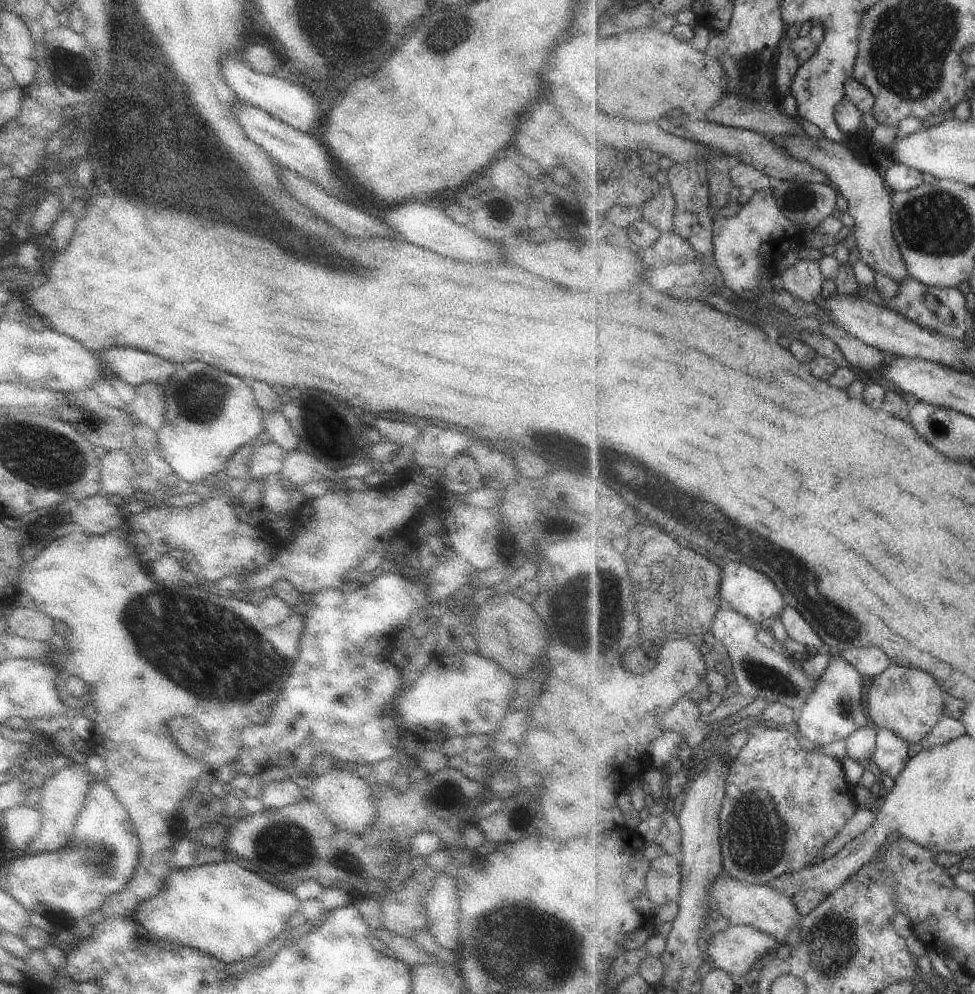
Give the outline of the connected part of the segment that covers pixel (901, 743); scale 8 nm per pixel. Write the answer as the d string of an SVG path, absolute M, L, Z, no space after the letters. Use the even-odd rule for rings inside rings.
M882 729L879 733L877 752L874 762L887 776L896 781L907 768L914 752L914 746L889 729Z

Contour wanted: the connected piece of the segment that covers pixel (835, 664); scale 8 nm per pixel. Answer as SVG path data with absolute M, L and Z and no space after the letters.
M835 658L830 661L826 672L818 679L814 690L810 690L808 700L799 718L799 730L814 743L826 746L839 740L847 741L858 730L868 727L868 714L864 700L866 676L850 662Z

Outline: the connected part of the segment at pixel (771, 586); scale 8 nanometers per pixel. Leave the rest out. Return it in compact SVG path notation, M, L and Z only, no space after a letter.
M728 562L723 569L723 586L721 597L725 607L732 607L737 612L747 616L753 623L761 625L764 620L781 615L786 609L786 600L776 582L772 582L764 572L742 564L742 562Z

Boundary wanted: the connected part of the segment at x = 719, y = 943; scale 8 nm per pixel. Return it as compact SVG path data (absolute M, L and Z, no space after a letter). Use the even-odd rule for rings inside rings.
M730 923L726 930L718 931L713 938L704 940L705 951L712 962L734 976L743 977L768 950L778 950L777 937L755 926Z

